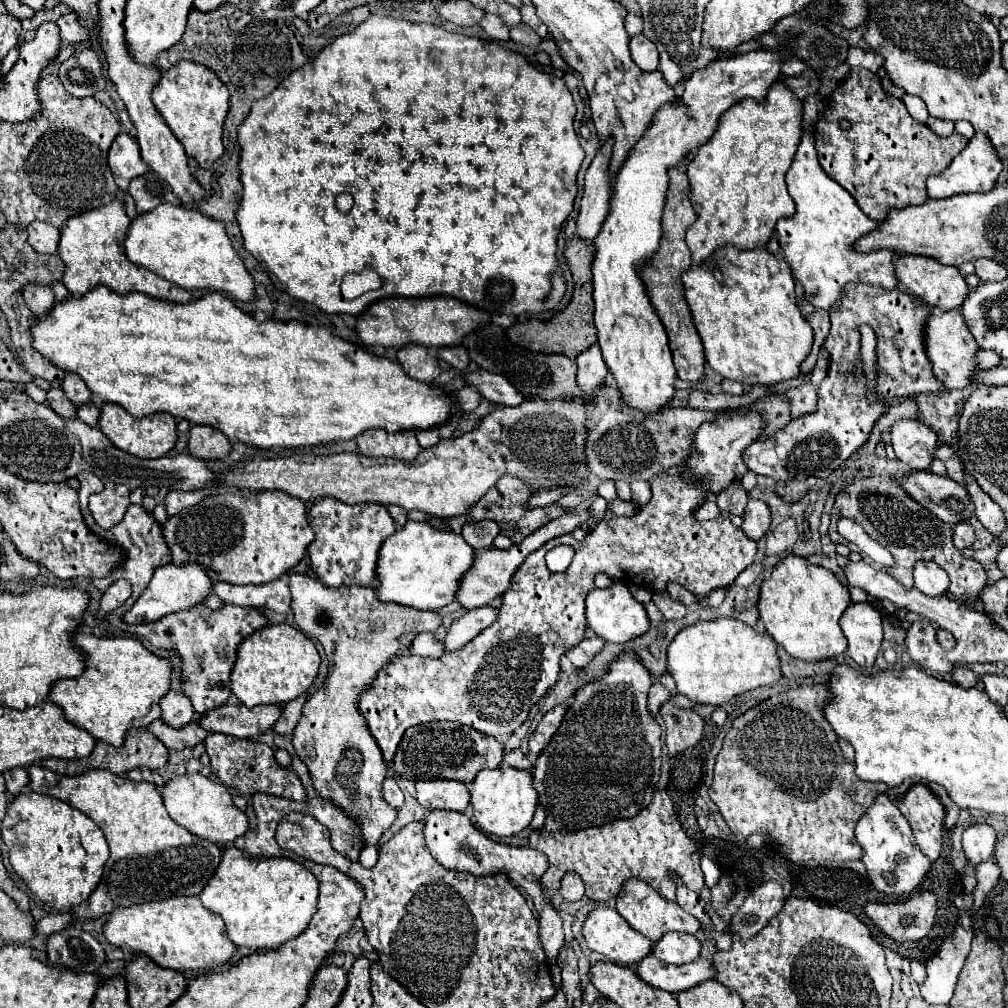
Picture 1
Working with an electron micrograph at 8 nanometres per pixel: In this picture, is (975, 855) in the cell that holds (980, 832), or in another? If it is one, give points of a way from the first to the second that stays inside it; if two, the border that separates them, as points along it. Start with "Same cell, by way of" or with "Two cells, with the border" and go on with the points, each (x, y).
Same cell, by way of (970, 847)

